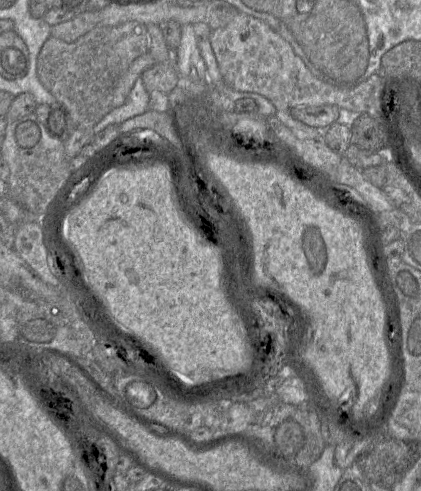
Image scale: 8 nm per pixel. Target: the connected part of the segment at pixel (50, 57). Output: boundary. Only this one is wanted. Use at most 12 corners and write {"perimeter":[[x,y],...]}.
{"perimeter":[[146,25],[50,36],[37,75],[68,115],[68,159],[92,142],[111,91],[149,51]]}

